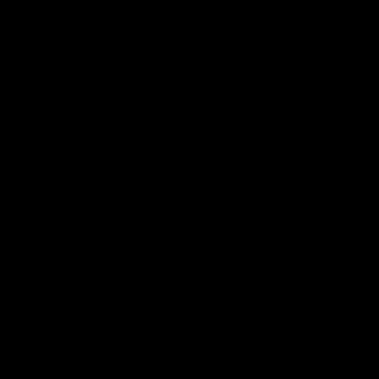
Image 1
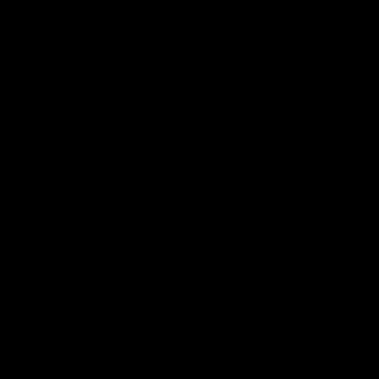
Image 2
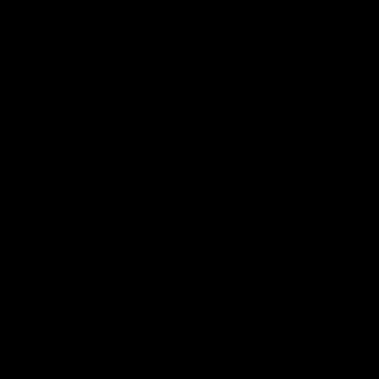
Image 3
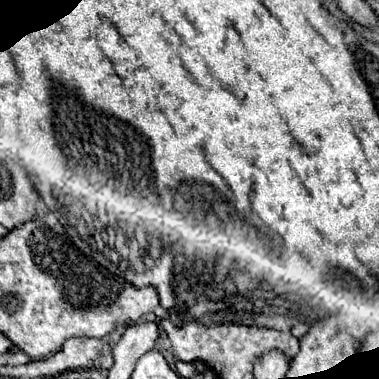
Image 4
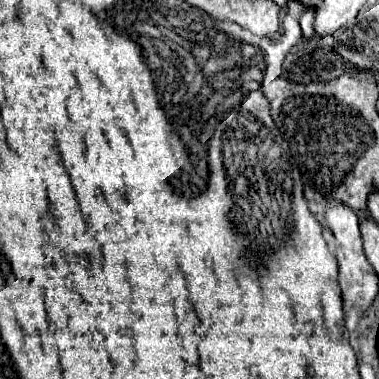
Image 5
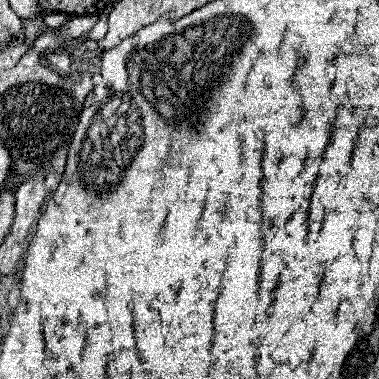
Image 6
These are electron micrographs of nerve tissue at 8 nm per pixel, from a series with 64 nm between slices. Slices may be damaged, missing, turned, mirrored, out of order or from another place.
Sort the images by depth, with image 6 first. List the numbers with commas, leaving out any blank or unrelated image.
6, 5, 4

